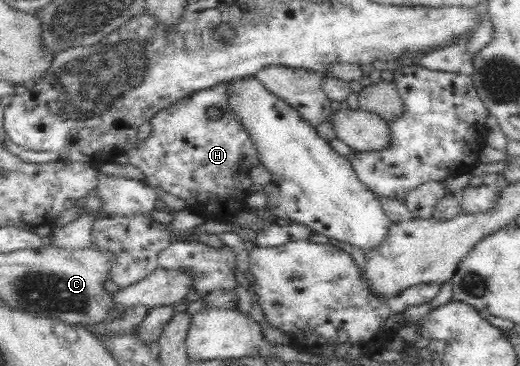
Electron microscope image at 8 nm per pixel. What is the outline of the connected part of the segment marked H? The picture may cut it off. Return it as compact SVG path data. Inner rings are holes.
M224 81L210 89L191 93L190 96L168 105L167 108L160 109L148 120L151 127L150 135L126 153L128 163L140 170L144 175L142 181L152 189L156 189L159 193L172 193L183 199L187 209L200 213L204 221L212 220L220 223L232 221L238 213L245 210L247 191L254 184L251 180L251 169L261 163L253 139L226 101L229 97L228 89L229 82ZM207 107L221 107L223 111L221 118L216 121L210 120L206 115Z

